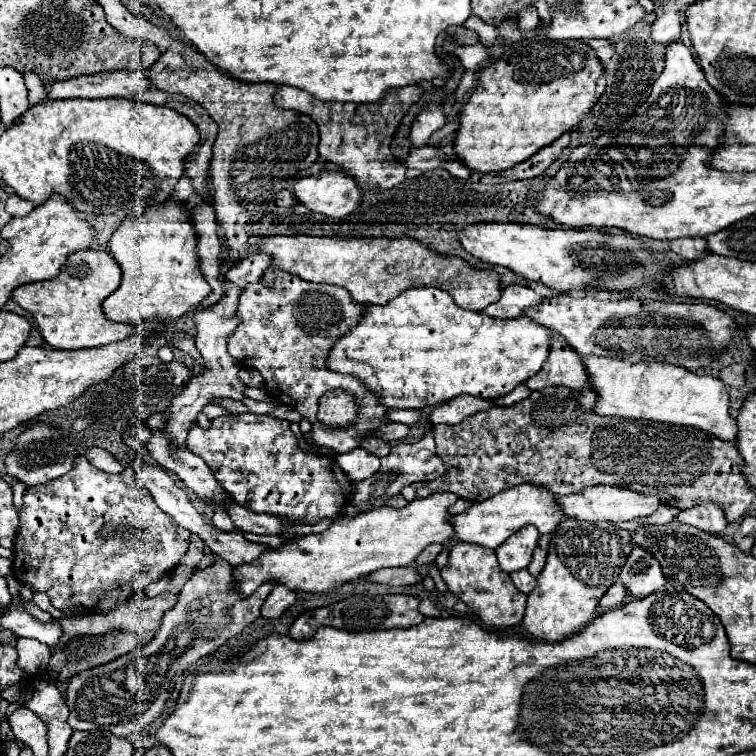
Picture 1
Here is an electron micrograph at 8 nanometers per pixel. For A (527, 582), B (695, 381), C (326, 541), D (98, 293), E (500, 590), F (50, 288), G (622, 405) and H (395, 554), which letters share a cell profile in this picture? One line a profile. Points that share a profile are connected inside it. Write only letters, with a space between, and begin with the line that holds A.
A
B G
C H
D F
E

